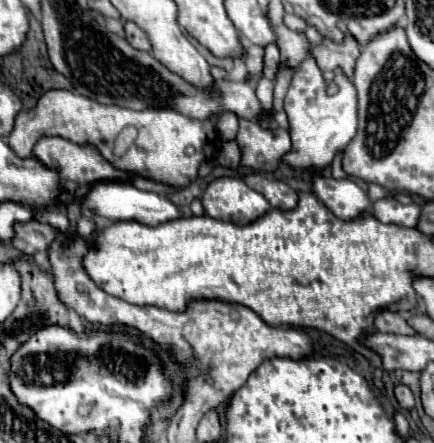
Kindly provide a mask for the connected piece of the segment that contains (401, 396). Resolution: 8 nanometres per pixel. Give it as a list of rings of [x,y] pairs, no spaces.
[[[396,385],[394,395],[396,395],[396,401],[400,403],[400,407],[404,407],[404,409],[412,409],[414,407],[414,395],[406,385]]]

